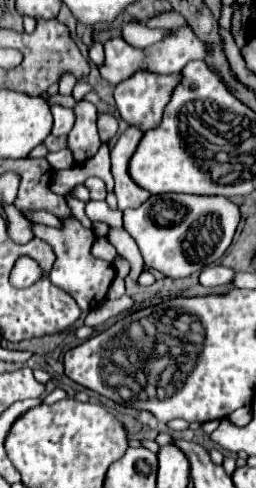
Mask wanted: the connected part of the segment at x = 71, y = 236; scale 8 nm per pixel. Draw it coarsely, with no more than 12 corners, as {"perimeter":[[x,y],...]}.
{"perimeter":[[72,217],[34,225],[54,249],[52,285],[82,311],[104,301],[116,271],[92,257],[94,233]]}

